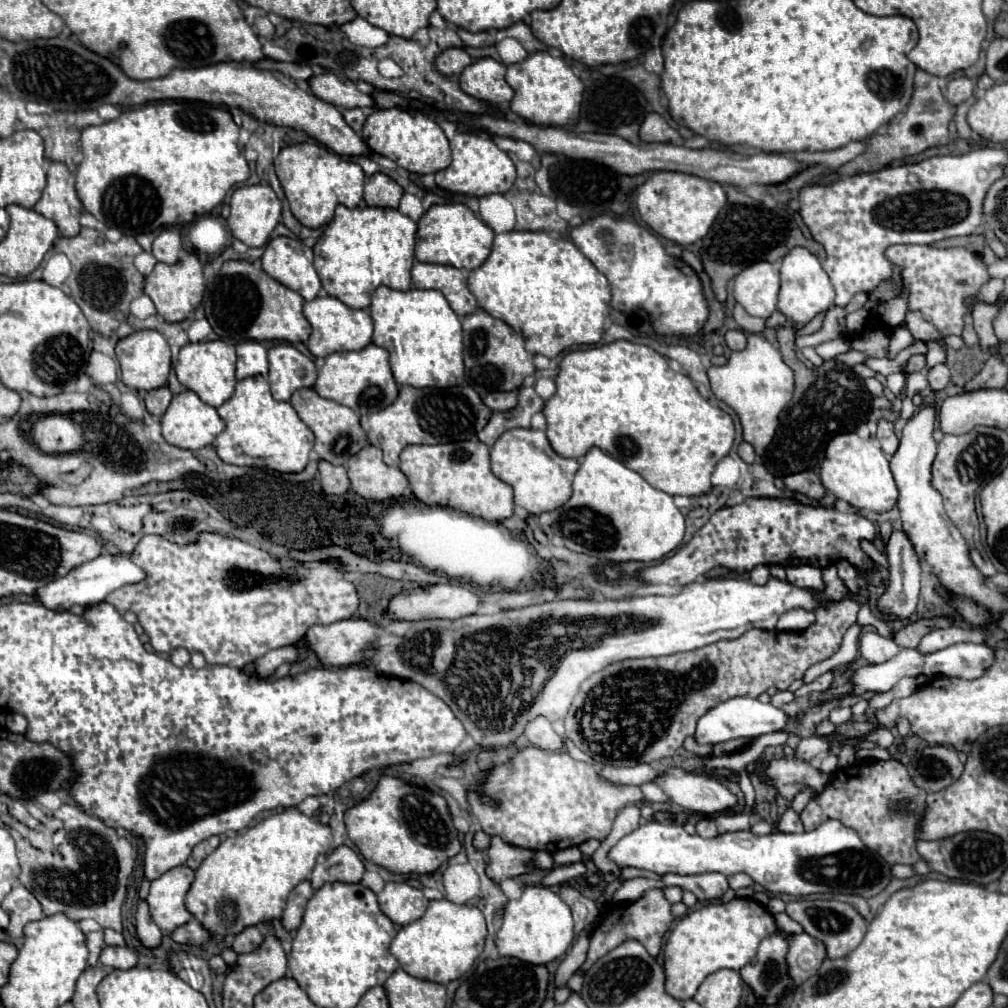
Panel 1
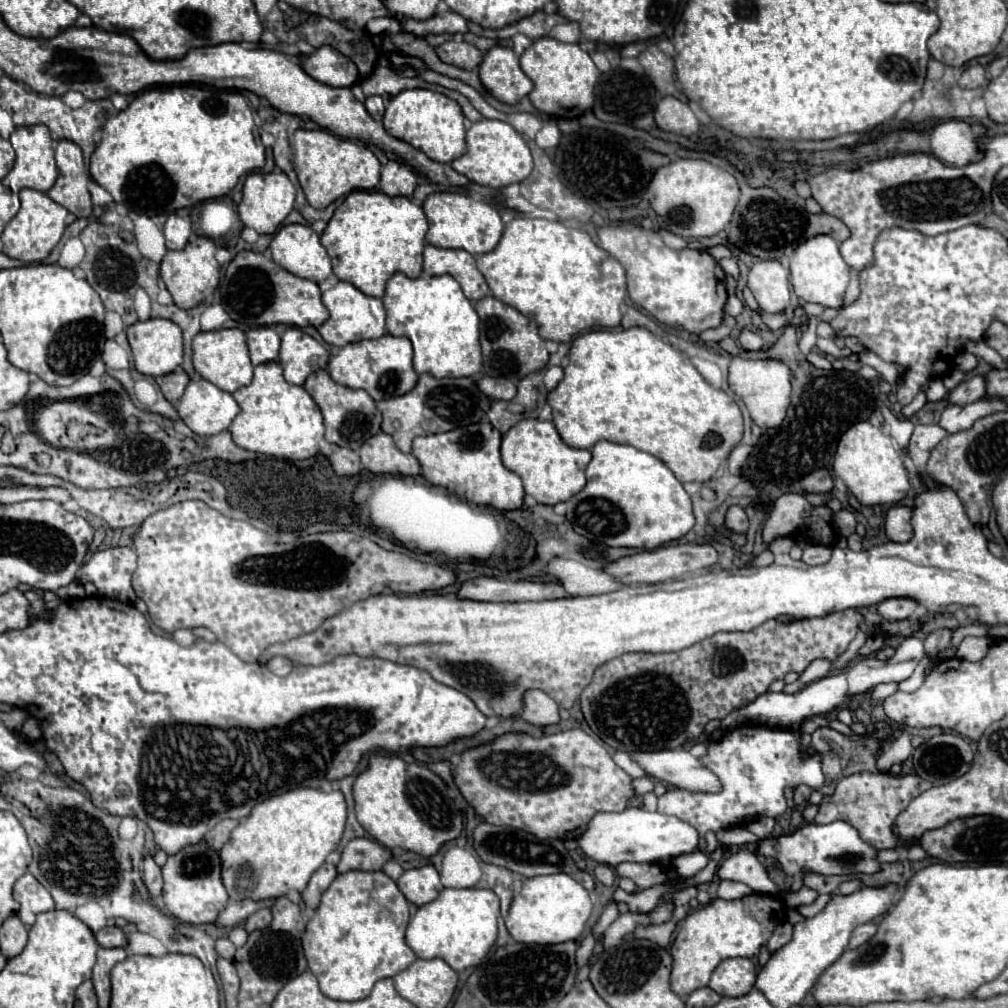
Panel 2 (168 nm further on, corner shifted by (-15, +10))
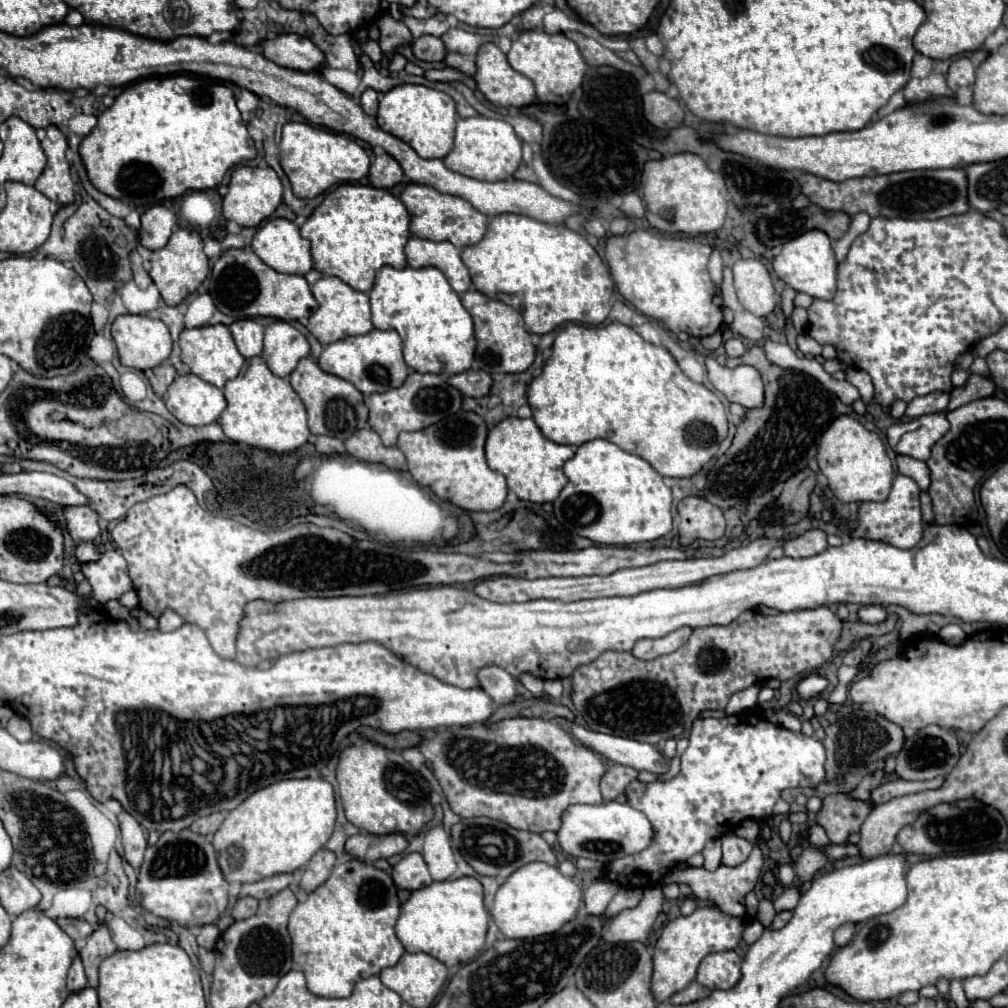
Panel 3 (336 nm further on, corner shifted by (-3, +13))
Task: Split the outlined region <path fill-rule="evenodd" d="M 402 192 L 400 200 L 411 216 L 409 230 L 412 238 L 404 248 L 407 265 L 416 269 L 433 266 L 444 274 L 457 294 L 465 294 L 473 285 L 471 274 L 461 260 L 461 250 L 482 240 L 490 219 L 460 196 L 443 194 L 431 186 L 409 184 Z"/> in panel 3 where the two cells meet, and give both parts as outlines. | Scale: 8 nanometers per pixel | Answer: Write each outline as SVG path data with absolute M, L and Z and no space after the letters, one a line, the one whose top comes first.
M409 184L402 192L400 200L411 216L409 230L412 236L431 242L451 242L457 249L462 250L480 242L487 232L490 219L460 196L443 194L431 186L421 184Z
M412 236L404 251L409 267L419 269L433 266L439 269L460 296L473 288L471 274L461 260L462 251L451 242L431 242Z

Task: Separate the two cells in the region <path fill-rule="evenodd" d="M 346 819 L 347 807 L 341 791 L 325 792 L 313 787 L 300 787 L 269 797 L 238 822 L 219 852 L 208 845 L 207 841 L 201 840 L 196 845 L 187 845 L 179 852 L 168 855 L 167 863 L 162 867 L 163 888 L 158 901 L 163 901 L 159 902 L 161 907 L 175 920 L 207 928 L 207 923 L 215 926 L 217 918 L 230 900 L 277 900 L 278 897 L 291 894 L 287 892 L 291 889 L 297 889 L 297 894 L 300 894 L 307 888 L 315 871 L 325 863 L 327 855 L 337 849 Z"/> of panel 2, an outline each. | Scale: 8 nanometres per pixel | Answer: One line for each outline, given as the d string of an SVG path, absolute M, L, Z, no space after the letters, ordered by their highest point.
M300 787L287 793L274 795L256 805L247 817L242 818L231 830L227 843L219 850L222 861L222 880L230 900L243 898L260 901L264 898L277 900L291 894L291 889L302 893L315 871L325 863L327 855L337 849L347 819L345 797L341 791L325 792L313 787Z
M201 840L196 845L187 845L179 852L168 855L167 863L162 867L163 888L158 898L163 910L175 920L191 926L203 926L207 923L215 926L217 918L225 910L230 897L222 880L222 861L219 852Z

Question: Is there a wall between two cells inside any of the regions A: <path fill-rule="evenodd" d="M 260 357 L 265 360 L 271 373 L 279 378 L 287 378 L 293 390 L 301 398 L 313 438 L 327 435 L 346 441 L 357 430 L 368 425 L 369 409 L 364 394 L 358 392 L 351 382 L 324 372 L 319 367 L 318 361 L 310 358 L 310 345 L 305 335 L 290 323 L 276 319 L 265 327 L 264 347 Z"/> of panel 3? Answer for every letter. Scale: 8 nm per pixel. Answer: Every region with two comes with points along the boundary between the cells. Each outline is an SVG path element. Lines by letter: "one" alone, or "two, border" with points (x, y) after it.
A: two, border (309, 357), (305, 356), (287, 377)

